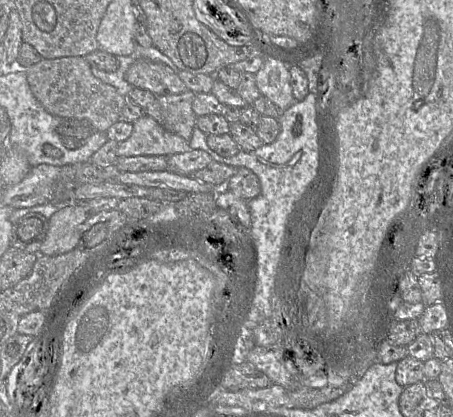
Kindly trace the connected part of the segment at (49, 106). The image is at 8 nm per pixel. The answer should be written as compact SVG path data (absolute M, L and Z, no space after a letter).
M84 56L43 58L25 71L33 95L46 111L62 119L86 120L96 131L107 132L118 122L128 100L115 87L95 77Z

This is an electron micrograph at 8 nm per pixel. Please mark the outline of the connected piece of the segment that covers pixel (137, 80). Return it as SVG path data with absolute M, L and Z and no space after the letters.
M139 58L132 63L125 79L134 88L146 89L156 96L181 94L189 90L171 68L147 58Z

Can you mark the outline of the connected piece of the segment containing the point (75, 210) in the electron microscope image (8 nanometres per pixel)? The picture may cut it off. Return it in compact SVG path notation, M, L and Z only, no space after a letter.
M64 203L49 218L46 237L38 254L56 256L68 253L77 248L80 240L80 225L90 216L81 203Z

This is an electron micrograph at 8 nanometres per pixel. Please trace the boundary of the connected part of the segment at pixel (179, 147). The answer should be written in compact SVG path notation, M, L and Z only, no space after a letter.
M144 114L133 123L131 136L120 142L118 157L171 156L191 150L189 142L165 130L154 118Z

